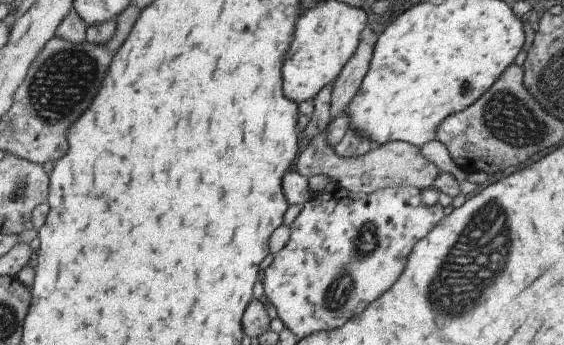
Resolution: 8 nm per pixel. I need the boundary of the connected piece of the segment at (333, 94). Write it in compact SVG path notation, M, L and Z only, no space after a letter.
M359 40L354 54L345 62L330 85L332 87L330 91L330 122L341 115L343 108L357 91L363 76L367 73L372 49L372 45Z

